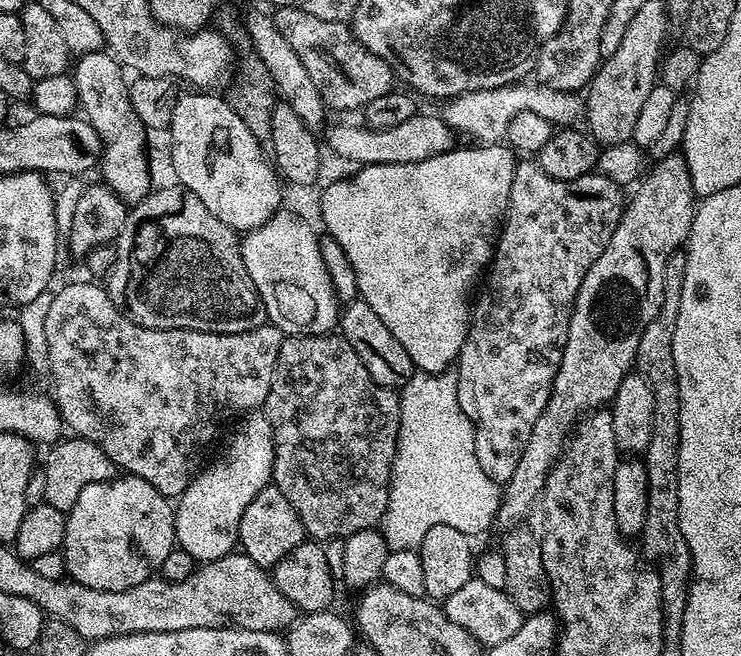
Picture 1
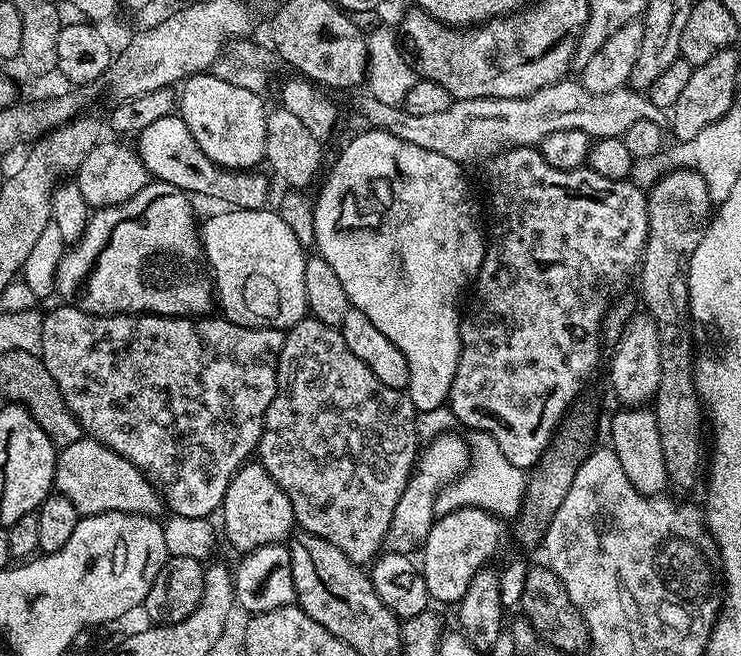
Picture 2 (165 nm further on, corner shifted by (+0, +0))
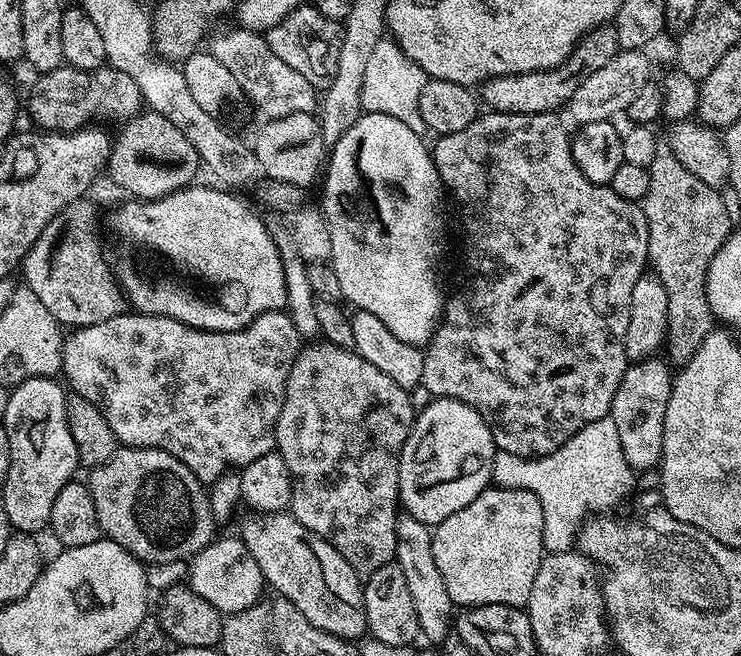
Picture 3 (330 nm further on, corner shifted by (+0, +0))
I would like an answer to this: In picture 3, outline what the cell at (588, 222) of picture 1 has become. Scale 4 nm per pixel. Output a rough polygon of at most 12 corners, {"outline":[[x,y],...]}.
{"outline":[[556,112],[430,148],[480,233],[420,383],[545,456],[611,413],[639,203]]}

